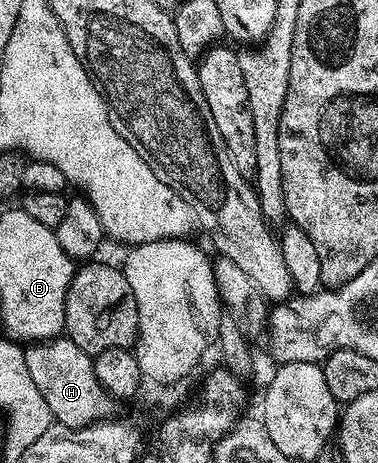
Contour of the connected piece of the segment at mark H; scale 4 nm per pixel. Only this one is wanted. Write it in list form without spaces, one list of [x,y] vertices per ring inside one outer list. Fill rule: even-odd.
[[[53,338],[47,342],[35,343],[29,347],[25,354],[26,366],[29,367],[30,375],[38,386],[46,405],[50,408],[50,414],[57,425],[65,428],[89,428],[91,424],[99,424],[112,412],[113,397],[107,389],[100,384],[96,377],[96,366],[93,357],[83,352],[74,342],[67,338]]]

